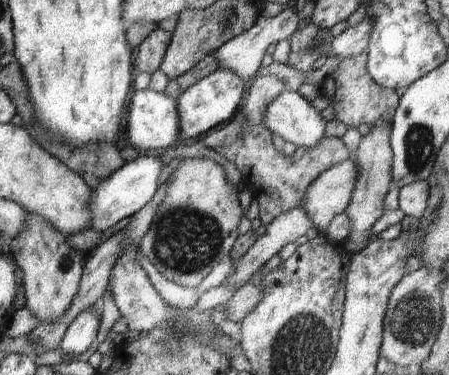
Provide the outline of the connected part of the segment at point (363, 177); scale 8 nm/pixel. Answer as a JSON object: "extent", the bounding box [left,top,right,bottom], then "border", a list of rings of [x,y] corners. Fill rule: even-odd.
{"extent":[344,121,393,255],"border":[[[378,121],[374,125],[368,125],[368,134],[363,136],[356,151],[352,153],[356,167],[358,167],[358,179],[352,191],[352,197],[346,215],[350,219],[350,235],[344,243],[344,247],[352,255],[360,250],[360,247],[367,245],[365,243],[373,234],[372,225],[384,214],[384,199],[391,190],[392,178],[391,171],[393,167],[393,151],[389,142],[391,126],[386,121]]]}

